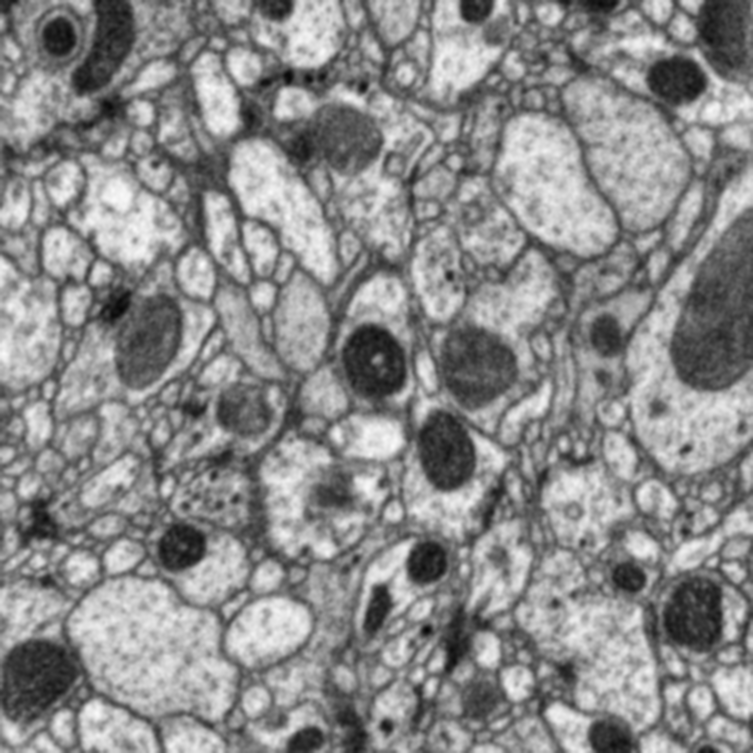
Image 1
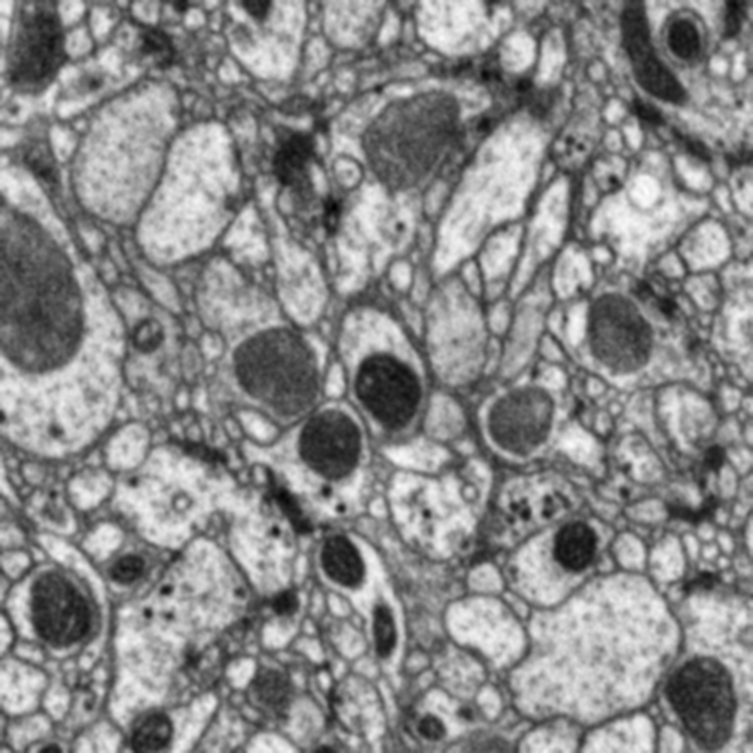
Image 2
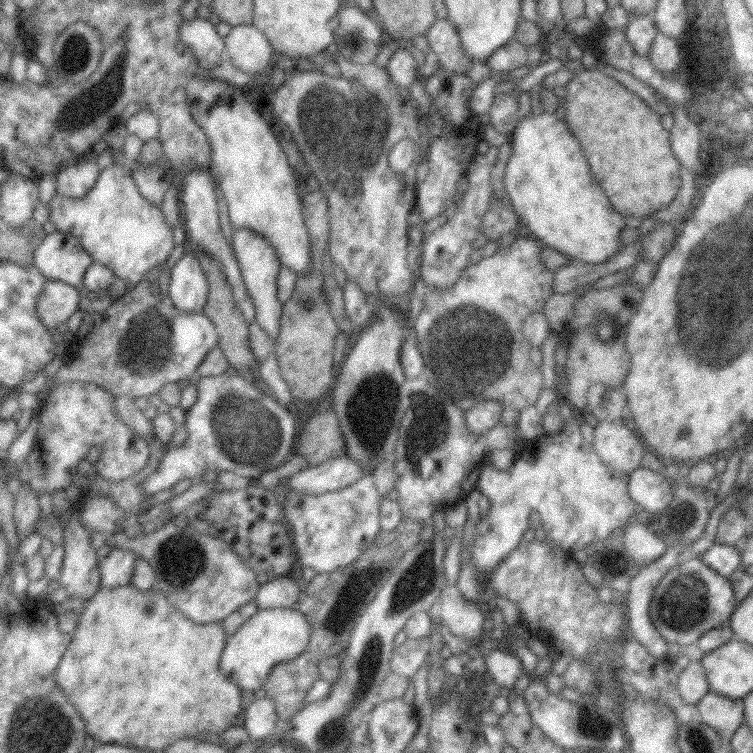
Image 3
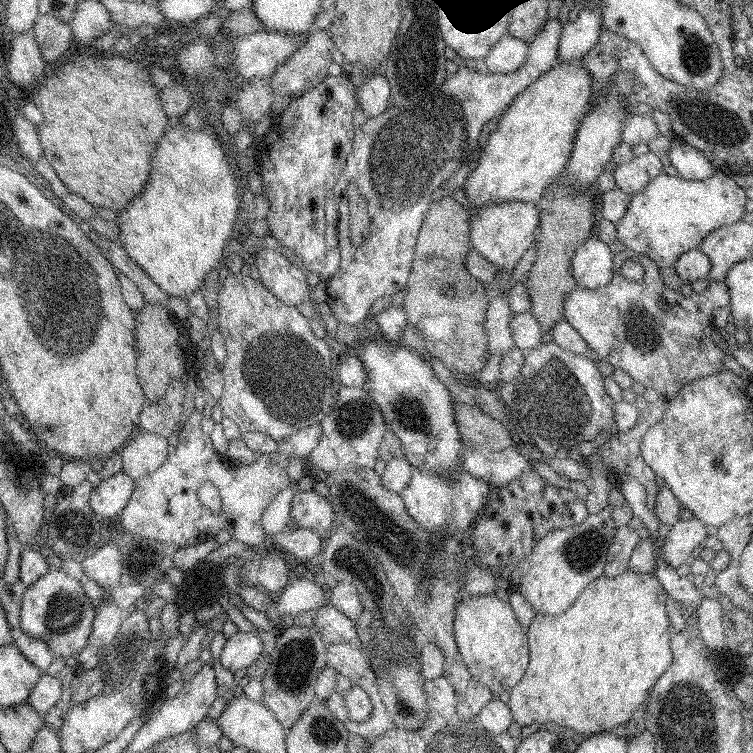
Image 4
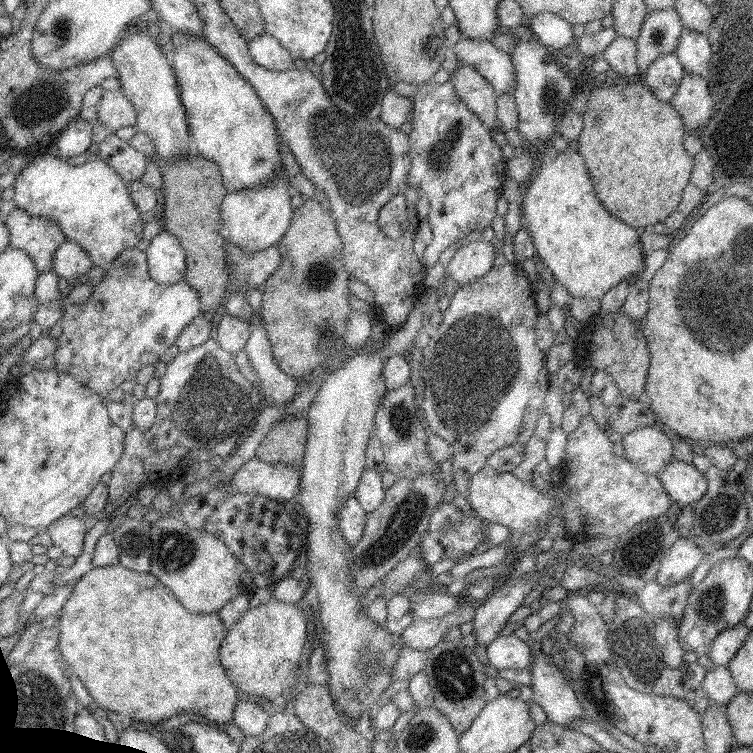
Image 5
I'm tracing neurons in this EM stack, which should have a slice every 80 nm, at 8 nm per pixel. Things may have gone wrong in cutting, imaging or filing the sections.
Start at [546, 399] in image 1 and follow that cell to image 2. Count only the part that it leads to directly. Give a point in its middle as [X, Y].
[256, 427]

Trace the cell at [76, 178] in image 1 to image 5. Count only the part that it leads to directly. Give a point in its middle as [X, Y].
[76, 139]

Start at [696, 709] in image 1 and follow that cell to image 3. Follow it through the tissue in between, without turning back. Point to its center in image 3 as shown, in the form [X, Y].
[692, 686]

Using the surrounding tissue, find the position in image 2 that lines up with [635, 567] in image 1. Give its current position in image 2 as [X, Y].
[116, 560]

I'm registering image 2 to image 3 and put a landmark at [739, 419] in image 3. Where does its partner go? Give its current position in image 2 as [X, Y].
[3, 416]

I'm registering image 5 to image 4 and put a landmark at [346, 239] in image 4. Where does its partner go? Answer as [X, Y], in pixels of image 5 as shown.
[408, 227]

